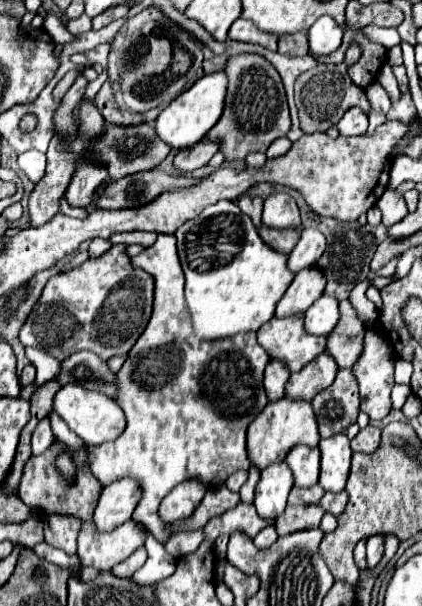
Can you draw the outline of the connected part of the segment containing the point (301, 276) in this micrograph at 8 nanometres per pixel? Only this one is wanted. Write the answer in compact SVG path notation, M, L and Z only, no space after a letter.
M307 267L301 269L285 295L281 297L275 315L277 317L287 317L297 311L307 311L315 299L319 299L325 291L325 275L317 271L317 267Z

